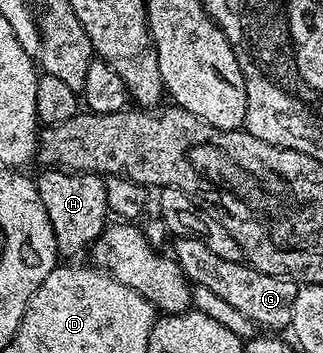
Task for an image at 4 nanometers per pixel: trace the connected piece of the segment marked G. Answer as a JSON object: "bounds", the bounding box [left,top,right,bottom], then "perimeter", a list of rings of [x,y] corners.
{"bounds":[175,237,298,333],"perimeter":[[[180,237],[175,242],[176,264],[183,269],[184,274],[195,286],[210,289],[210,293],[222,297],[222,301],[234,305],[234,309],[238,309],[238,313],[246,316],[251,323],[256,324],[257,328],[267,329],[272,333],[283,332],[283,327],[284,330],[291,328],[294,297],[298,290],[298,284],[293,279],[262,273],[258,269],[249,267],[247,262],[222,261],[218,253],[210,253],[210,249],[202,245],[202,241],[191,237]]]}

